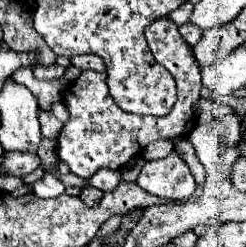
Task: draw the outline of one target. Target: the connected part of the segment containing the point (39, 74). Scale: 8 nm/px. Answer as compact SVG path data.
M52 64L52 66L46 66L46 68L42 68L42 66L34 68L34 76L38 80L60 80L62 74L64 74L64 68L58 66L58 64Z

